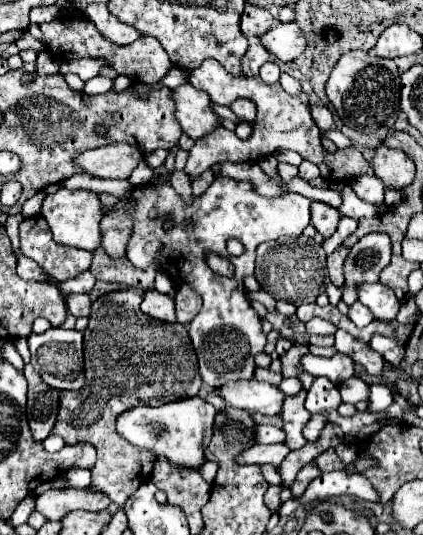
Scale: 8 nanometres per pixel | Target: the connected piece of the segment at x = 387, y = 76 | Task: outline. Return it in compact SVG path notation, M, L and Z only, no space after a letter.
M349 51L347 55L343 55L339 59L339 63L333 67L331 71L331 77L327 81L327 97L329 101L333 103L335 111L339 113L339 117L343 119L345 125L353 127L353 129L367 129L371 127L371 133L377 131L379 127L393 127L401 107L399 107L399 69L395 65L393 59L383 59L383 57L377 57L373 53L367 53L367 51Z

